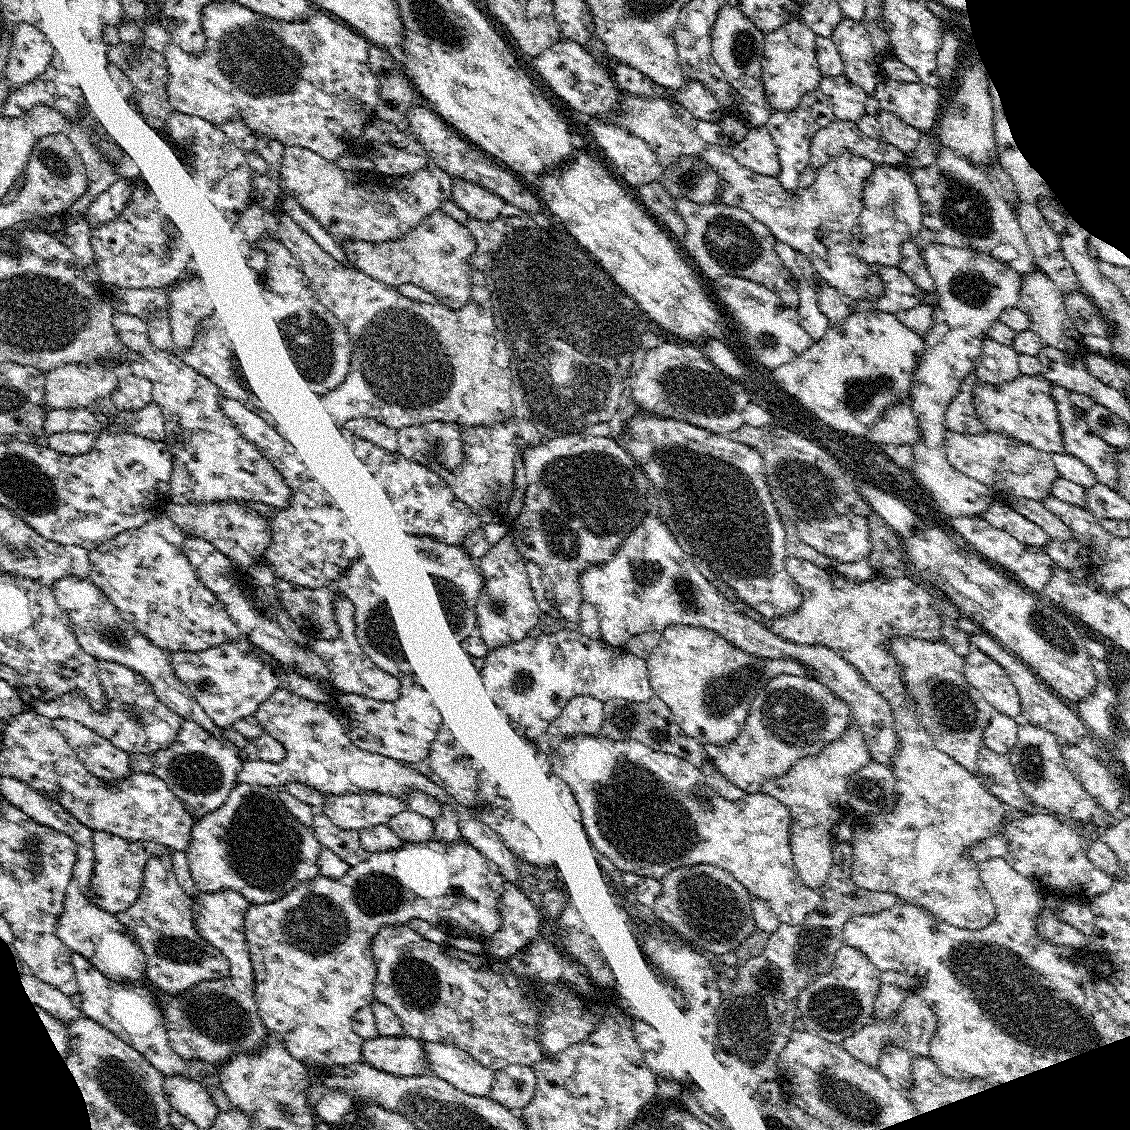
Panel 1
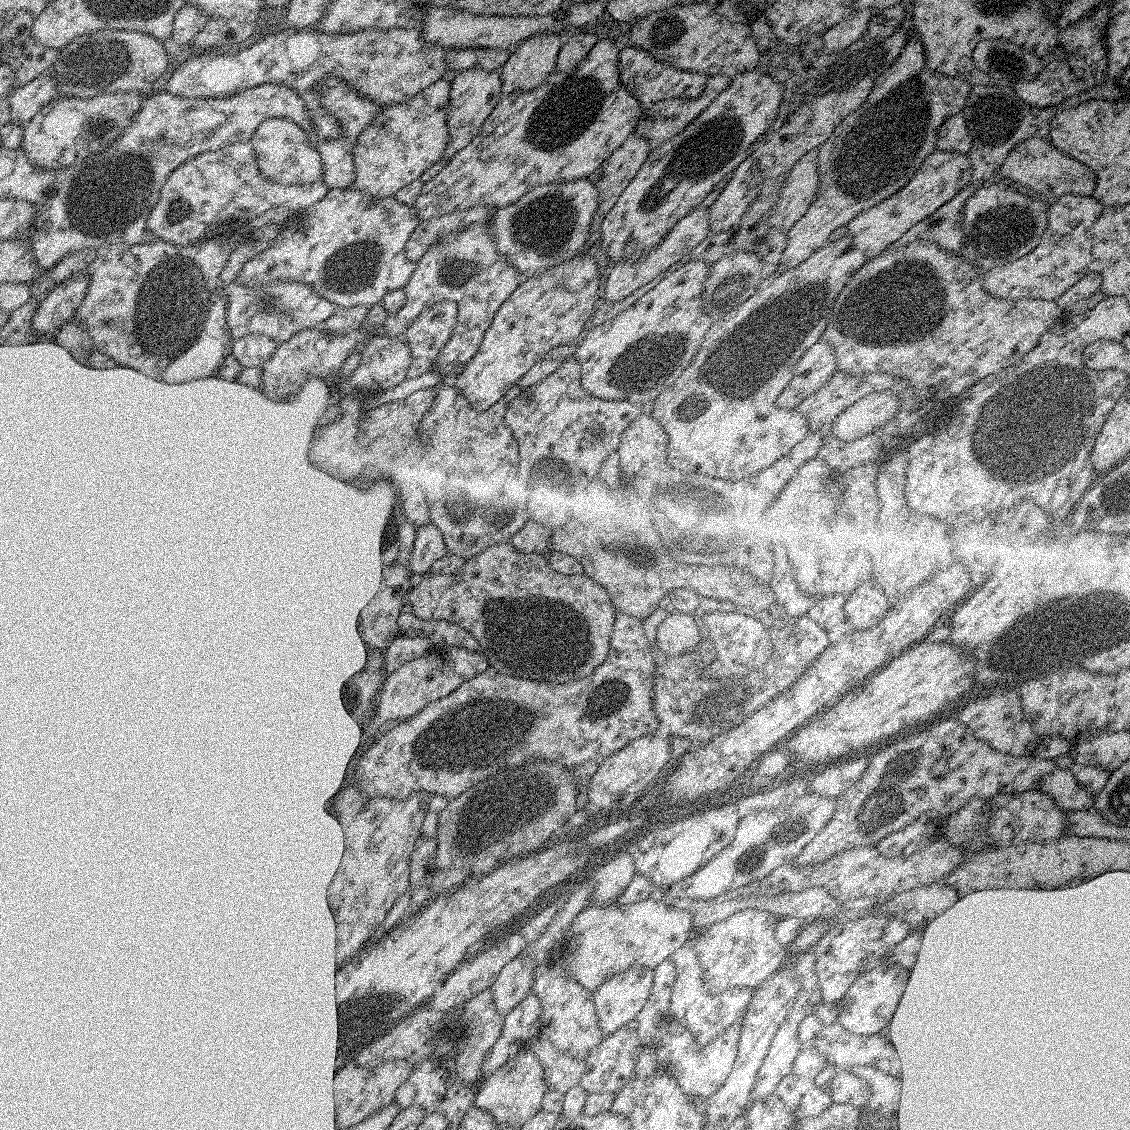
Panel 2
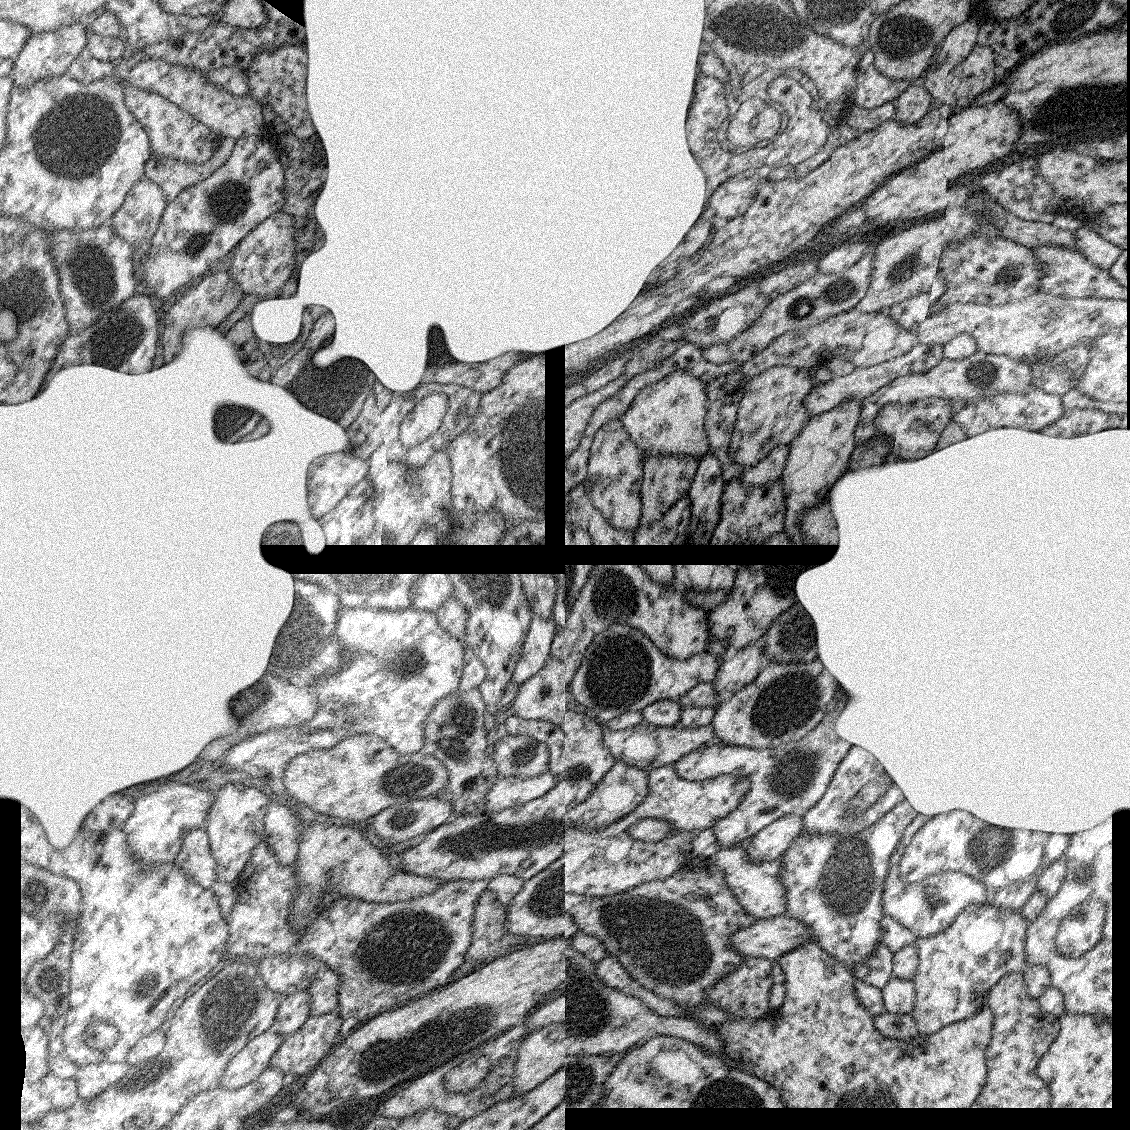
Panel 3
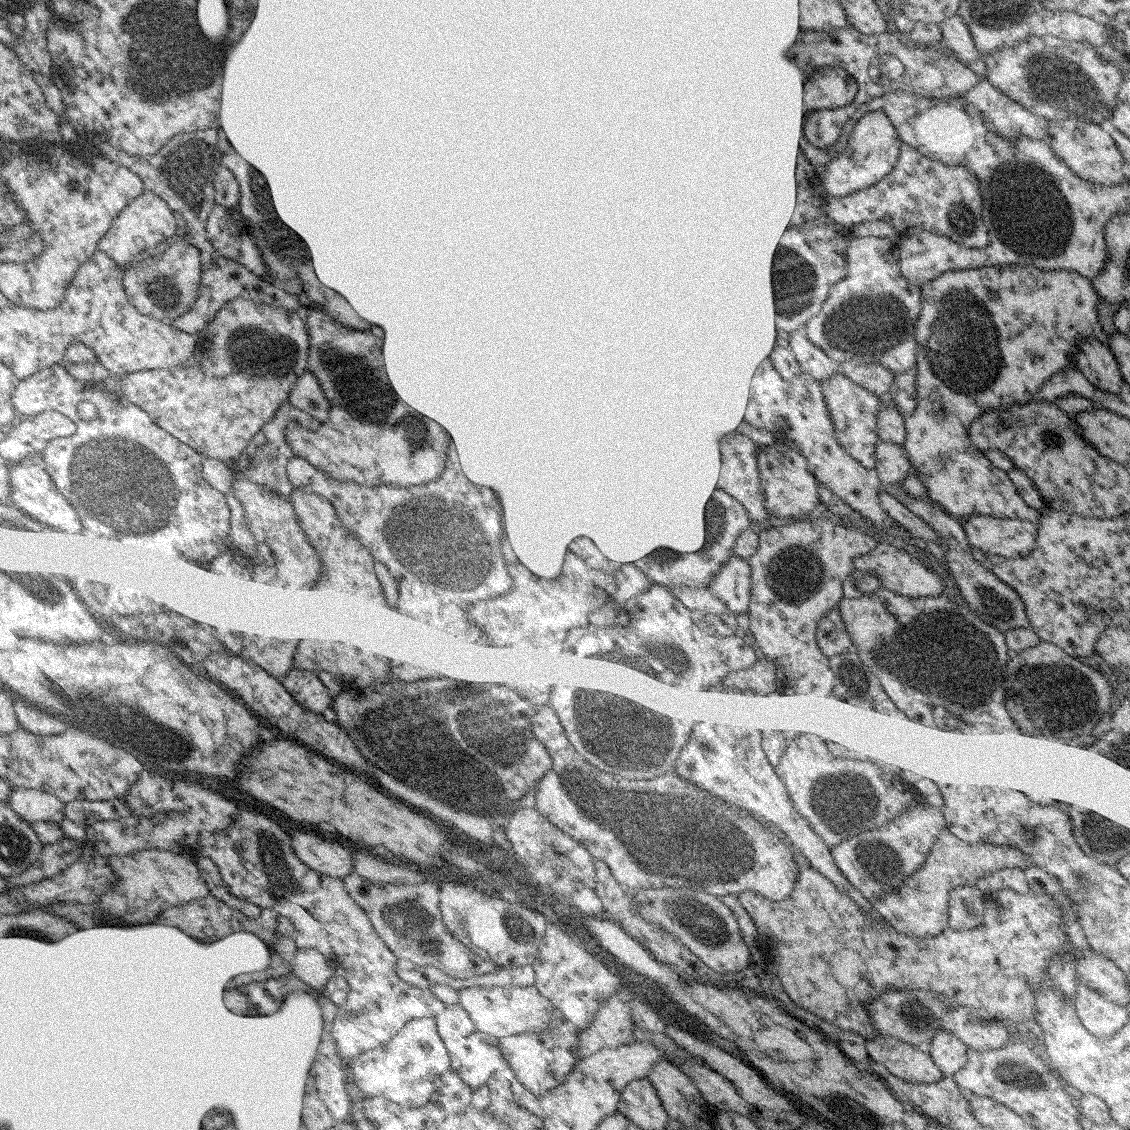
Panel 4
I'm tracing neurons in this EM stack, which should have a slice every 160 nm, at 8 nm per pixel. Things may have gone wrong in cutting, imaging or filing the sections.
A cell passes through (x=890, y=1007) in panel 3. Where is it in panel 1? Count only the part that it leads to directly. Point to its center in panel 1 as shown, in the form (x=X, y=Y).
(x=412, y=827)

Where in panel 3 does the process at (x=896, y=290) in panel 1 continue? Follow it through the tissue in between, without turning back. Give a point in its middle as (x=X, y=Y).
(x=706, y=498)

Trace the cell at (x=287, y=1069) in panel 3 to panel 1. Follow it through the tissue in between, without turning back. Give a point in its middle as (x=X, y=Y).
(x=994, y=680)

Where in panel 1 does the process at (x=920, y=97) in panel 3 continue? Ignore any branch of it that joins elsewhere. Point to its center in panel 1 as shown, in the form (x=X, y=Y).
(x=476, y=199)

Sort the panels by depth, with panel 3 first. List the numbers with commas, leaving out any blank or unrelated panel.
3, 2, 4, 1

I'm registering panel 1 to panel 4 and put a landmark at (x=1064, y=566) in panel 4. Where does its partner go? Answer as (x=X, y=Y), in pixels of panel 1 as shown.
(x=556, y=965)

